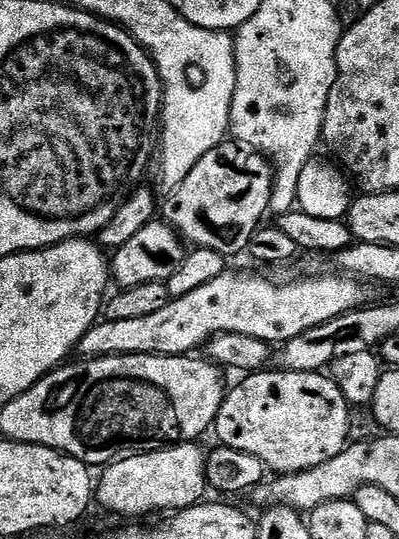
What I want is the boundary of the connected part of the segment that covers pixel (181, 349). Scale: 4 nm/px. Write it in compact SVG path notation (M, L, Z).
M227 271L212 283L191 291L191 295L172 298L167 307L163 307L163 311L155 311L155 315L118 321L98 320L97 324L83 335L83 339L77 344L76 352L82 358L136 353L162 353L165 357L180 357L200 350L205 342L210 341L217 333L251 335L255 339L270 343L284 343L295 339L295 335L303 335L303 331L311 331L311 327L319 327L331 319L342 317L345 313L352 313L353 310L370 304L368 284L362 283L356 276L337 276L339 277L305 277L302 281L285 281L280 285L279 282L272 281L269 277L260 277L257 273Z

